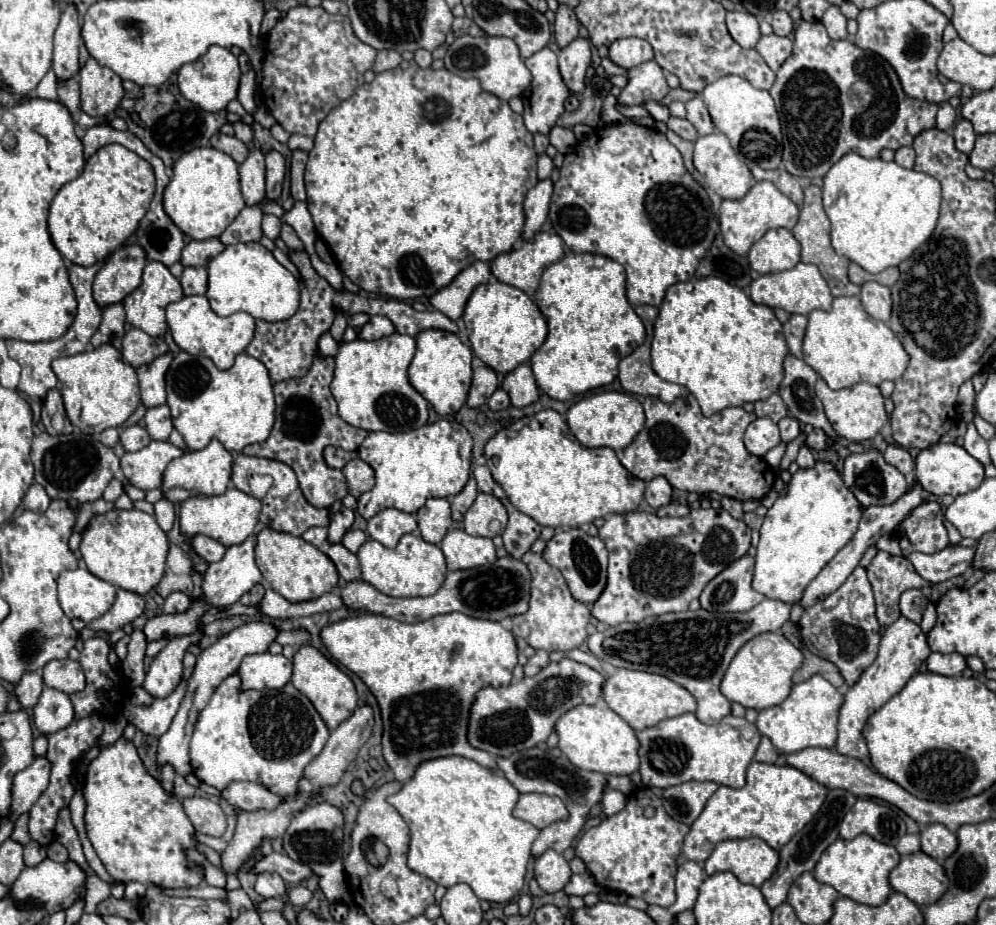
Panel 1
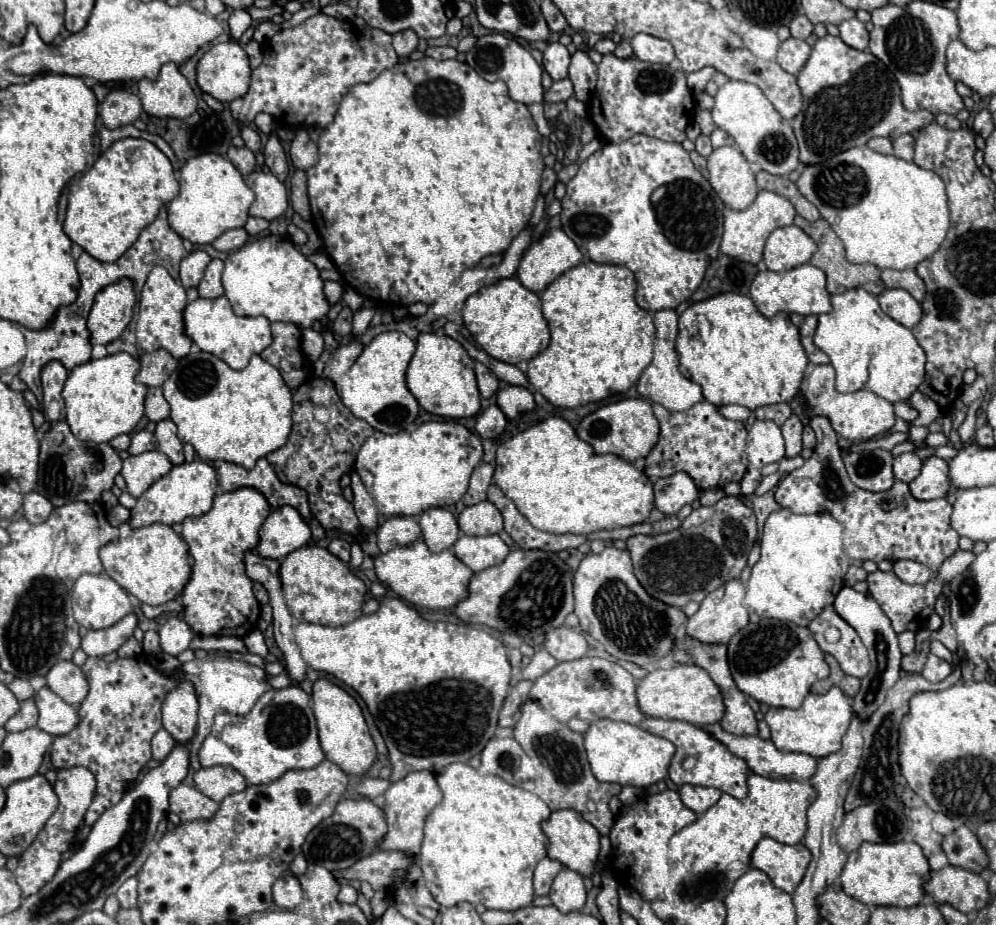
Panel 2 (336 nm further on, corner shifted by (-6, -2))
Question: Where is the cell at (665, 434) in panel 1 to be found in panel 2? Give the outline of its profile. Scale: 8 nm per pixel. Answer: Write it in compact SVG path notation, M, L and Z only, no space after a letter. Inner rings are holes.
M701 401L687 411L673 413L663 405L653 405L653 413L661 425L659 441L645 457L645 475L669 477L677 471L685 471L699 491L723 489L727 483L739 483L747 471L747 429L741 421L731 421L721 415L719 407Z

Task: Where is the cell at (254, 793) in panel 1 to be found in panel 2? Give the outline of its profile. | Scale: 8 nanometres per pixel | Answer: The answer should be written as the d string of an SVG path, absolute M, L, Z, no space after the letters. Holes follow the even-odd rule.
M209 767L209 769L199 769L193 775L195 787L203 791L209 799L215 799L217 803L223 801L227 795L241 793L247 789L247 781L243 775L239 775L233 767Z

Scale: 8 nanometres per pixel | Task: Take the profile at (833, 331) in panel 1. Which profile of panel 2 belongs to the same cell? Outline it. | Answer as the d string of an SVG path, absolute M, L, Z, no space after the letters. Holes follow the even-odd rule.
M861 287L833 295L831 305L833 305L833 309L829 313L819 315L819 325L817 325L813 341L823 353L829 355L831 365L837 371L837 389L841 393L867 389L891 403L907 401L911 397L911 393L917 391L917 387L921 385L923 375L925 375L925 353L919 347L919 343L915 341L913 333L907 327L903 327L901 323L893 321L887 313L883 313L877 303L877 297L867 293Z

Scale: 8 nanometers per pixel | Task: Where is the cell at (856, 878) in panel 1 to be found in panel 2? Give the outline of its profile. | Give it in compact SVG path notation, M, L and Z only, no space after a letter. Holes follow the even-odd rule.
M863 843L841 871L841 889L865 905L913 907L923 899L923 883L929 877L929 863L917 843Z

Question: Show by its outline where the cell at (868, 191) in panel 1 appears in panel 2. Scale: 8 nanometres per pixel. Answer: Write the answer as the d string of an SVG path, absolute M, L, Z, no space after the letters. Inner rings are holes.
M853 147L821 165L805 167L797 187L819 209L821 217L829 221L843 241L851 263L871 263L879 269L915 269L939 249L949 229L949 205L939 175L893 155L875 153L869 147Z

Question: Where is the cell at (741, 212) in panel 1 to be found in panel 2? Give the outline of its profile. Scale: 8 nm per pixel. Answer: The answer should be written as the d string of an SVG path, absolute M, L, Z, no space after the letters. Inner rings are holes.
M759 191L757 199L743 211L725 209L725 233L721 241L721 251L733 259L745 263L759 263L763 257L763 245L769 233L777 227L791 225L795 219L795 207L789 199L773 193L773 191Z

